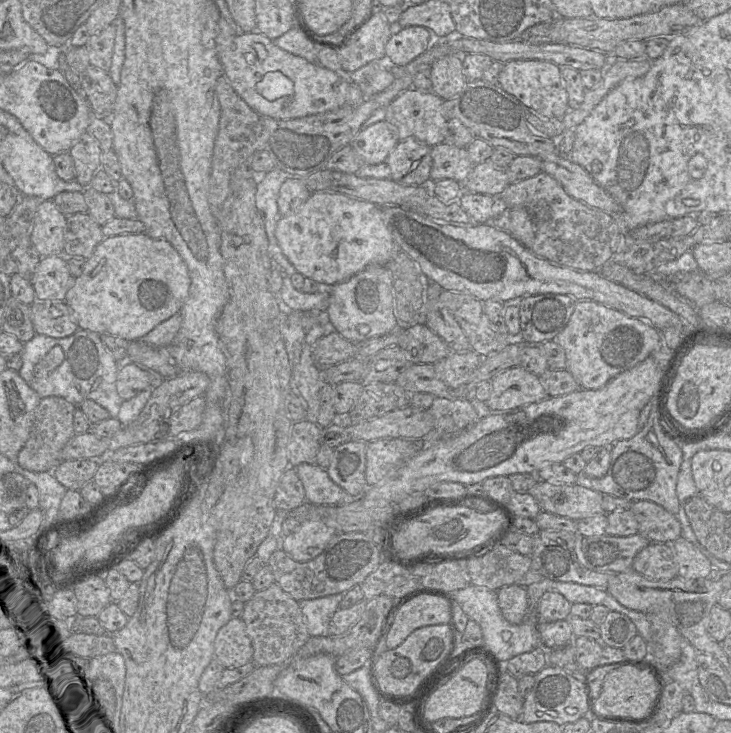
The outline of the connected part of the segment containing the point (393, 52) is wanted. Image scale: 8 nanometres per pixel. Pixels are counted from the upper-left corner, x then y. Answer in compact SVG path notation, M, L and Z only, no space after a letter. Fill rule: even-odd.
M421 25L397 27L385 46L393 64L405 66L424 53L434 42L431 31Z

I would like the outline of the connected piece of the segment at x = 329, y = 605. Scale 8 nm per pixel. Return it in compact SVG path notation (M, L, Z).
M344 593L307 599L299 602L310 636L327 636L328 625L339 609Z

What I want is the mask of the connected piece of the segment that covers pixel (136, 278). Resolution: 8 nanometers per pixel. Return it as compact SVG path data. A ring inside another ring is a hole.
M146 233L122 234L105 237L95 247L64 301L71 308L79 329L133 341L179 313L190 285L187 266L170 243L153 239Z

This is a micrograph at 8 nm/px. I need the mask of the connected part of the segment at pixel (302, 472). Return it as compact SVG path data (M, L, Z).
M302 463L295 470L303 484L306 501L315 505L341 505L348 501L348 494L331 480L326 469Z

